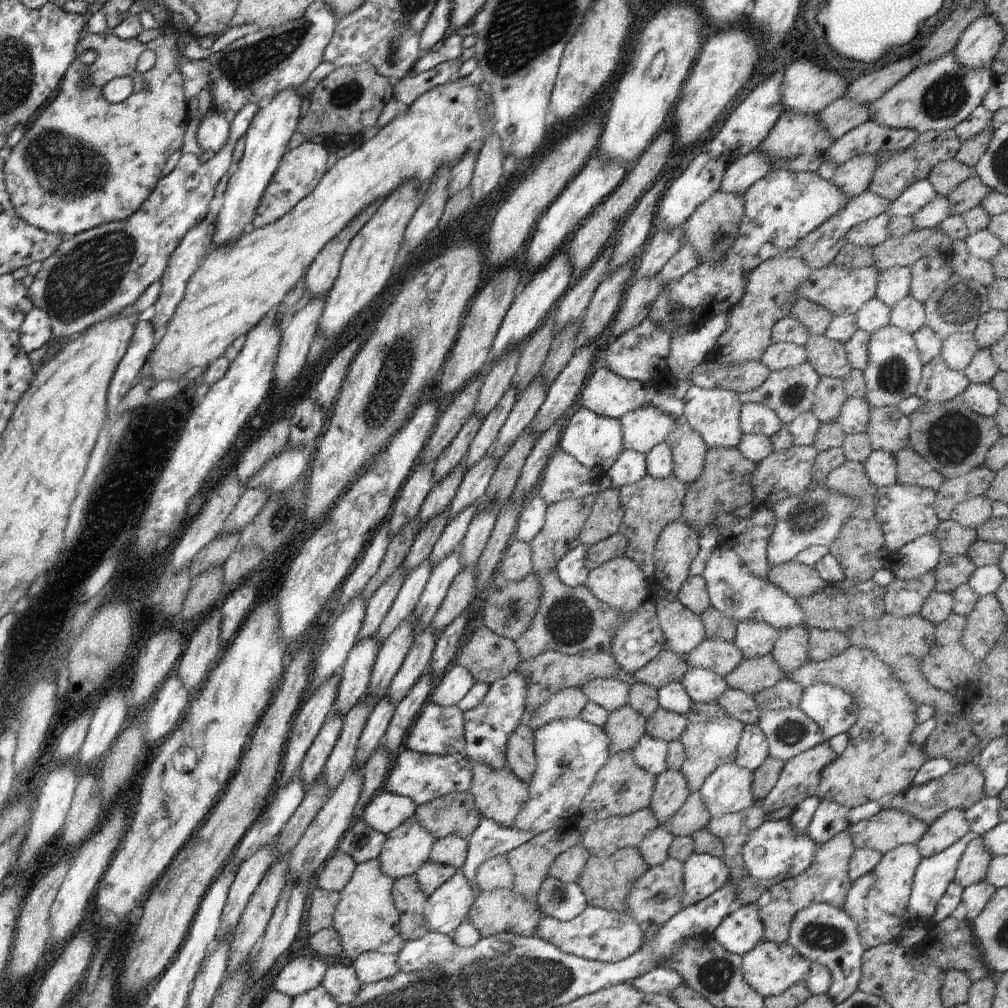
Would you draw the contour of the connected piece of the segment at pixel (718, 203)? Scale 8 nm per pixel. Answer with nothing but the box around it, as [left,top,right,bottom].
[682,190,744,266]

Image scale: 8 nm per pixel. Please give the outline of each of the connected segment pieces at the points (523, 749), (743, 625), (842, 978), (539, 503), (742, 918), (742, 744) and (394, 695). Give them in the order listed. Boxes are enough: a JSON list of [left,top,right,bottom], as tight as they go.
[[506,721,536,785],[733,621,781,659],[787,903,868,1005],[514,493,548,543],[711,904,763,955],[735,725,769,772],[387,626,438,703]]

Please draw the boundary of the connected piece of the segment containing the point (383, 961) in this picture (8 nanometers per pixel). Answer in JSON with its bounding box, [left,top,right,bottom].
[353,951,398,985]

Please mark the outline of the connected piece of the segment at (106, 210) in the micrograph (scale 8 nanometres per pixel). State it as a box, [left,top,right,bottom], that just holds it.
[2,25,190,237]

